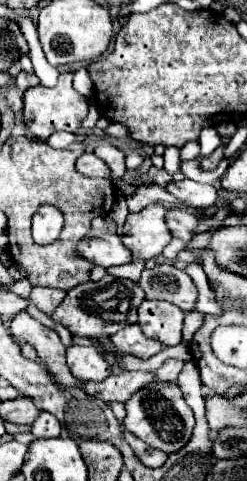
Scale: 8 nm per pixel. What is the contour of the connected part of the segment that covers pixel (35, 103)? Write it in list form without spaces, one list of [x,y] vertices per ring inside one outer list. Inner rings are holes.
[[[60,73],[58,77],[58,85],[52,89],[44,89],[42,85],[28,89],[24,93],[24,121],[30,127],[30,131],[34,133],[34,137],[46,141],[54,131],[70,131],[76,133],[82,125],[82,121],[88,115],[88,101],[84,95],[76,93],[76,89],[72,87],[72,73]]]

